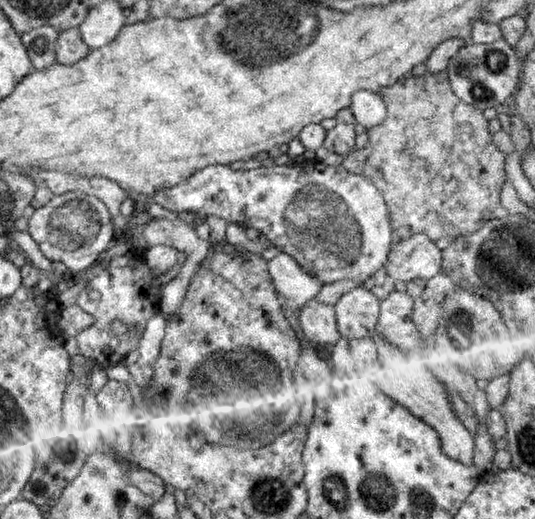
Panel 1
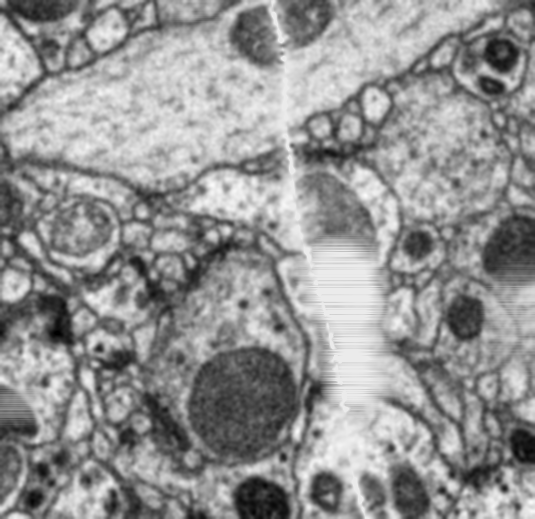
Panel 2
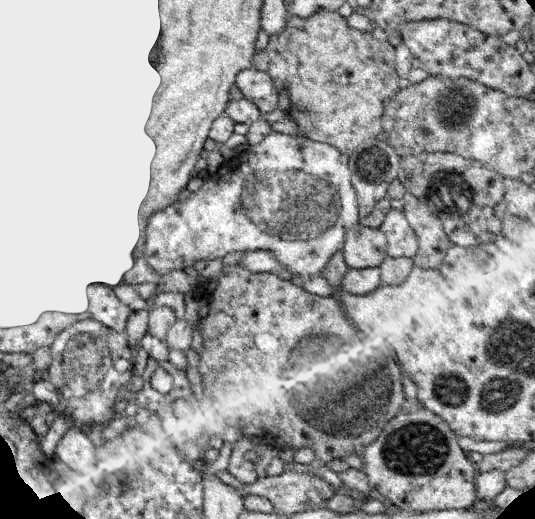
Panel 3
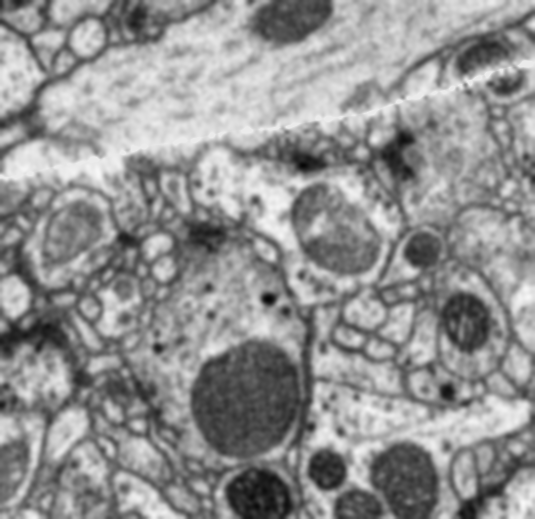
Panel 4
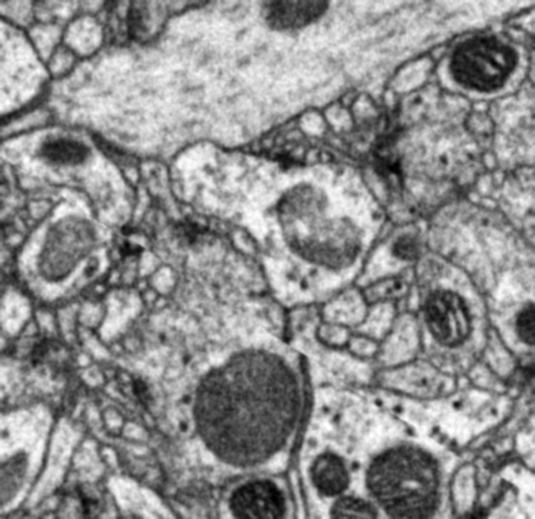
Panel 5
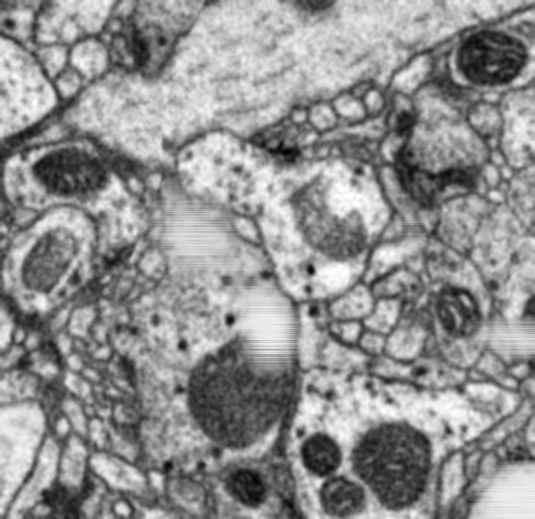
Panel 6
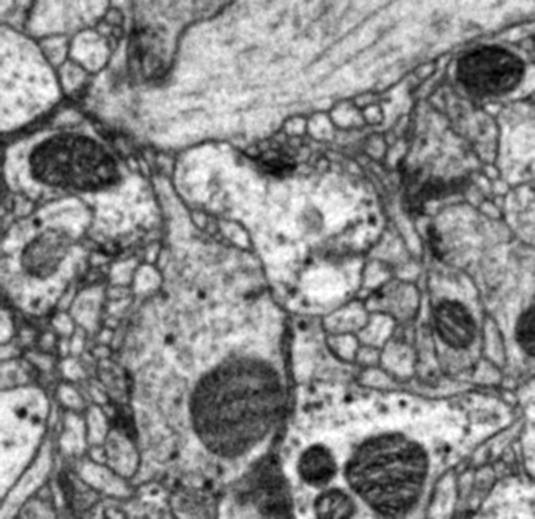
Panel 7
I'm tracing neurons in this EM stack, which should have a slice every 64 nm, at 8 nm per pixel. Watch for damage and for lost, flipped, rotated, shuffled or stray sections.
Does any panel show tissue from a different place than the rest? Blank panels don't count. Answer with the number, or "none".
none

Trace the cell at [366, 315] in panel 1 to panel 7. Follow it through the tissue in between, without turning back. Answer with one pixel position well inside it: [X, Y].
[350, 320]

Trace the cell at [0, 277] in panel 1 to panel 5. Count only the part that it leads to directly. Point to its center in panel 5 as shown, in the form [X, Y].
[17, 309]

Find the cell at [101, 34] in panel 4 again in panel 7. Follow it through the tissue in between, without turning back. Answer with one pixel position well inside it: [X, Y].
[90, 48]

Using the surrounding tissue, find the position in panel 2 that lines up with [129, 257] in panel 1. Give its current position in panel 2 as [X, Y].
[139, 260]

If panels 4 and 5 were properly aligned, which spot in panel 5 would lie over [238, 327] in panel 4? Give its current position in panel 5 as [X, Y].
[240, 334]

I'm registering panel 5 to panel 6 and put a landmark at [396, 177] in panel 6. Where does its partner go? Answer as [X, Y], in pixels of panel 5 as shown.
[385, 183]

